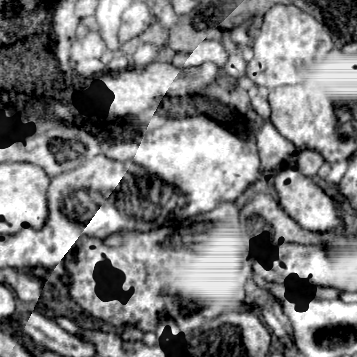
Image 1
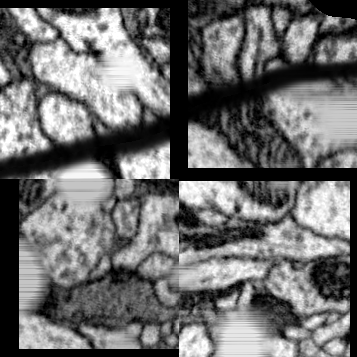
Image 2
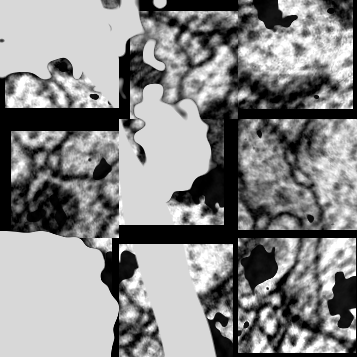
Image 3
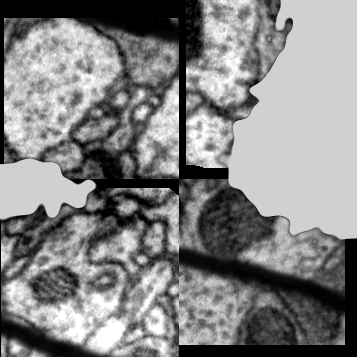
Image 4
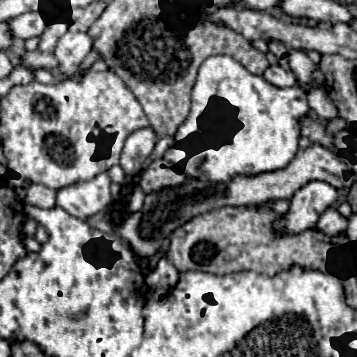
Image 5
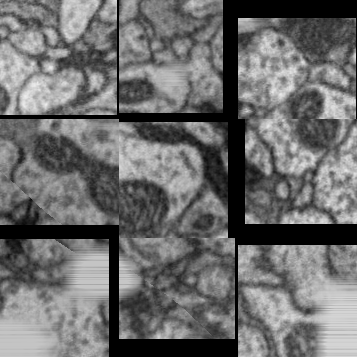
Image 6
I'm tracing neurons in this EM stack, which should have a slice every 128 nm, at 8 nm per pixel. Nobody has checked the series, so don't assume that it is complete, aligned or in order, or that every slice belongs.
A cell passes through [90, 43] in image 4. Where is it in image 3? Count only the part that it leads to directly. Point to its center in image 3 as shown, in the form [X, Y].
[178, 203]

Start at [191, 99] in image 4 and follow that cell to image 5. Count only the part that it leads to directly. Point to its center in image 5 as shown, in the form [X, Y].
[200, 244]

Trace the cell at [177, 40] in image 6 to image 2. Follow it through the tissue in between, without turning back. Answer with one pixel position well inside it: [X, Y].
[176, 226]

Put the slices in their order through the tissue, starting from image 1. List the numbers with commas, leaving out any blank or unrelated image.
1, 2, 6, 3, 5, 4

